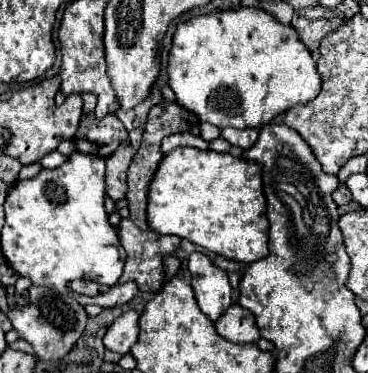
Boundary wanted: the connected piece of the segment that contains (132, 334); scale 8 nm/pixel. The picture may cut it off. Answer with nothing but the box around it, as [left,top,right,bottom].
[104,310,138,354]

